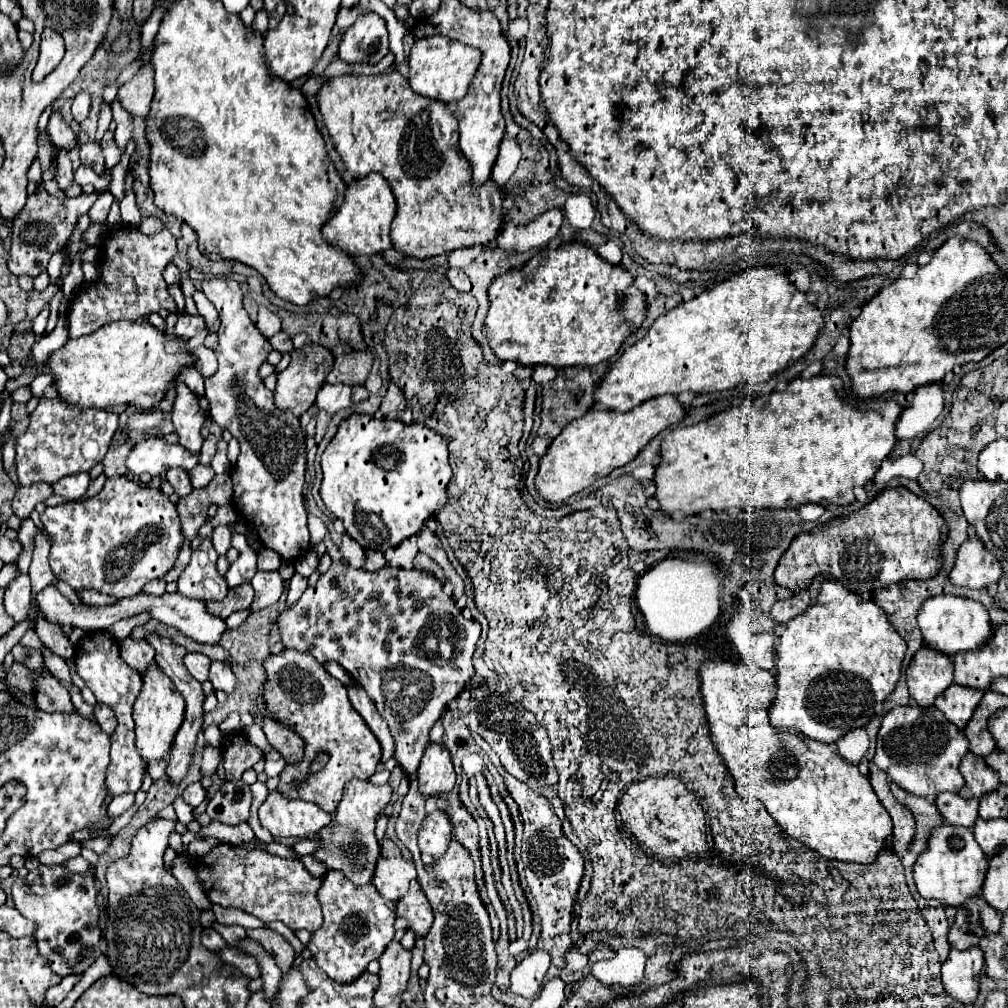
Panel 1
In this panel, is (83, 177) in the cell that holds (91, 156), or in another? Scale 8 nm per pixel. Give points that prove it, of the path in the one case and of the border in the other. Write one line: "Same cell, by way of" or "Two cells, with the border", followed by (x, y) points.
Two cells, with the border (81, 164), (90, 166), (98, 175), (101, 176)

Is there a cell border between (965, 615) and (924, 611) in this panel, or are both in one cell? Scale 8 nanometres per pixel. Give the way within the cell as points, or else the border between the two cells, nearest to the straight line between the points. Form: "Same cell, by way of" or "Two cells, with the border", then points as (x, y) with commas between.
Same cell, by way of (945, 605)

